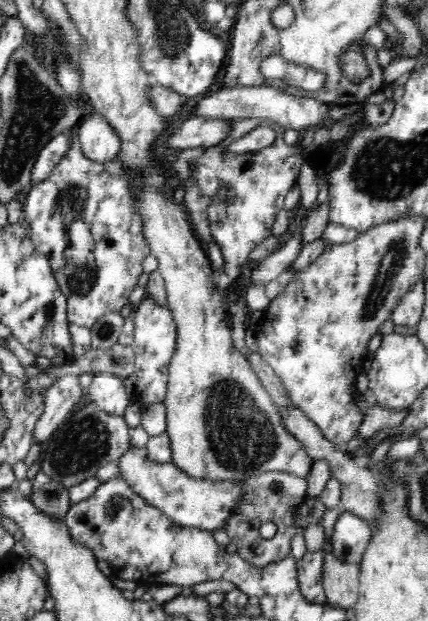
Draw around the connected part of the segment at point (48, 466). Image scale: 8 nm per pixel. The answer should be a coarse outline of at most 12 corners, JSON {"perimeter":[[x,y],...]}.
{"perimeter":[[89,403],[51,435],[41,471],[71,489],[129,450],[123,415]]}

